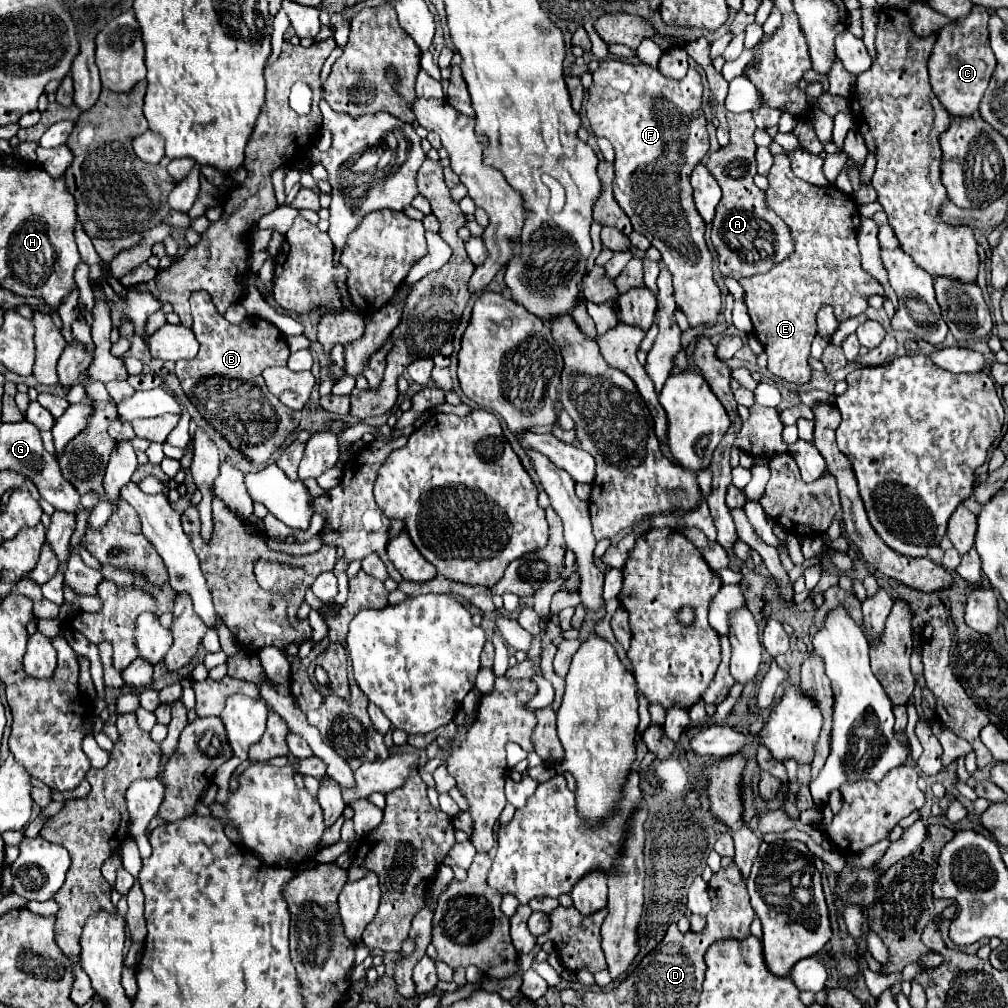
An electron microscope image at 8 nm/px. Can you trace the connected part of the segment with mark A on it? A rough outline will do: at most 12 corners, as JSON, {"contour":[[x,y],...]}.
{"contour":[[726,114],[706,168],[722,188],[712,244],[722,276],[766,274],[794,252],[754,186],[756,124]]}

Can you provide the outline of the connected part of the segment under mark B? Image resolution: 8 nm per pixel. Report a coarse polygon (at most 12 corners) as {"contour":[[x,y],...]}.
{"contour":[[194,292],[200,352],[174,374],[202,418],[252,464],[300,422],[266,390],[286,336],[230,324]]}

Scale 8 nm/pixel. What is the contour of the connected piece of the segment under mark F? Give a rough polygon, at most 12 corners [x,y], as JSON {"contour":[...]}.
{"contour":[[602,60],[586,116],[690,328],[722,310],[690,174],[696,68]]}

